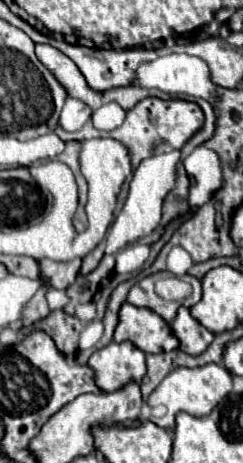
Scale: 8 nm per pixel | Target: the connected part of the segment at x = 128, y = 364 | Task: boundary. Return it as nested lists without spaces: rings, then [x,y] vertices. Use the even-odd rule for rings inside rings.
[[[111,342],[101,350],[95,350],[87,362],[95,372],[95,382],[101,390],[113,392],[125,386],[129,380],[141,382],[145,376],[145,354],[131,342]]]

